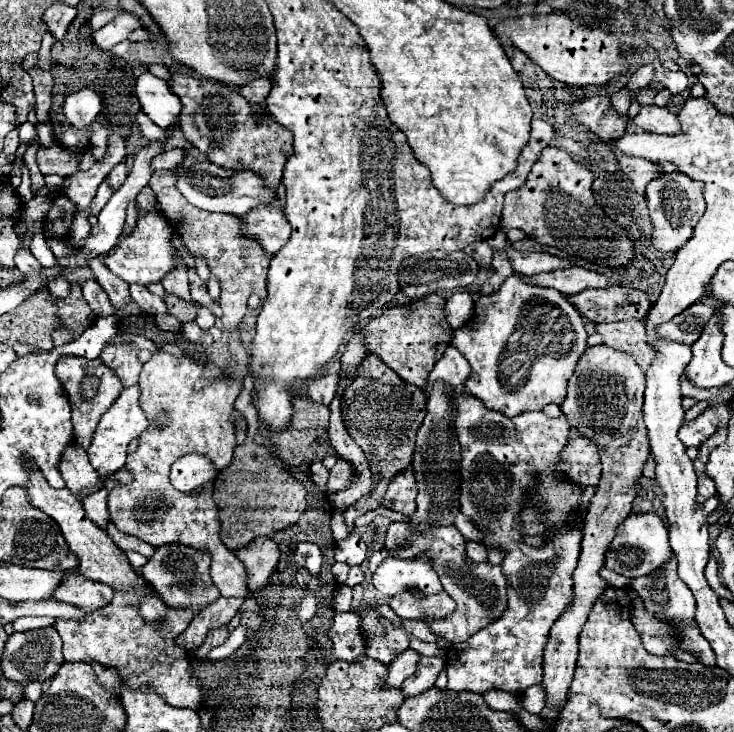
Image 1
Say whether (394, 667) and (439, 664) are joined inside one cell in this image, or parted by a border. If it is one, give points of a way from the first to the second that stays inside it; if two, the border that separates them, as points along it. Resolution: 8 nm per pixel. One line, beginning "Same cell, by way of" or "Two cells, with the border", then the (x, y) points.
Two cells, with the border (401, 690), (401, 687), (403, 686), (403, 681), (407, 680), (411, 675), (414, 675), (416, 673), (417, 663), (419, 663), (421, 656)

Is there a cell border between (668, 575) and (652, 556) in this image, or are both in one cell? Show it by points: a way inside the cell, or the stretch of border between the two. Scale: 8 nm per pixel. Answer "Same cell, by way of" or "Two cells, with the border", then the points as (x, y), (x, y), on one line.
Two cells, with the border (634, 579), (651, 574), (654, 570), (659, 570), (660, 566), (663, 566), (664, 562), (670, 559), (672, 553)

